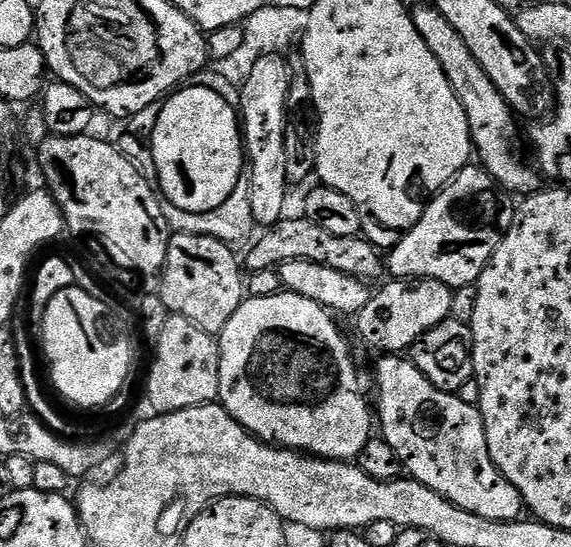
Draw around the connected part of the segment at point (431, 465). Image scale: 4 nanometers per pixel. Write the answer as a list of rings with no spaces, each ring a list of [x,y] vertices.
[[[381,356],[376,359],[377,362],[377,402],[375,398],[375,418],[379,423],[380,437],[385,439],[387,444],[391,444],[391,448],[395,448],[395,456],[399,456],[404,473],[408,477],[414,478],[417,482],[421,482],[427,488],[431,488],[435,492],[439,492],[439,496],[443,496],[451,504],[455,504],[459,508],[463,508],[467,512],[475,512],[475,516],[483,516],[487,520],[495,520],[496,522],[516,522],[522,517],[523,503],[517,489],[510,484],[499,472],[499,468],[495,468],[495,464],[491,460],[491,452],[487,448],[487,436],[485,435],[485,425],[481,419],[481,411],[478,407],[471,404],[463,404],[463,400],[458,398],[456,393],[440,390],[435,388],[435,384],[431,384],[431,380],[427,380],[427,376],[423,376],[423,372],[419,372],[419,368],[408,357],[405,356]]]

